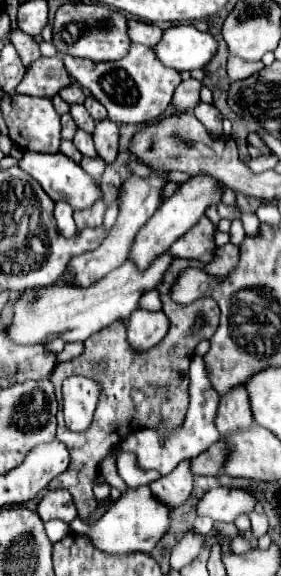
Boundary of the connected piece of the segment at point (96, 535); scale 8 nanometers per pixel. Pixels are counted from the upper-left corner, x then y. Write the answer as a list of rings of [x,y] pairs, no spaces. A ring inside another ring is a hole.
[[[136,487],[136,489],[126,489],[118,501],[112,503],[112,507],[102,515],[102,519],[96,525],[86,525],[80,517],[70,521],[70,529],[73,533],[88,535],[90,541],[106,551],[106,553],[150,553],[156,543],[166,535],[170,529],[170,513],[172,509],[156,499],[156,495],[150,491],[150,487]]]

